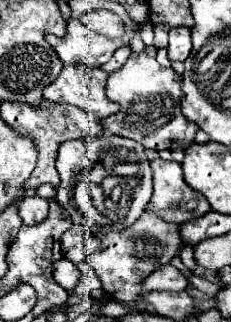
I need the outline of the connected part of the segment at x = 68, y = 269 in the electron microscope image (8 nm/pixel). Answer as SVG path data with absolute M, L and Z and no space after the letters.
M65 257L59 259L59 261L53 265L53 277L55 277L55 281L57 281L63 289L67 289L67 291L75 289L77 281L79 281L79 275L81 275L81 273L79 273L79 267L77 267L75 263L67 261Z

